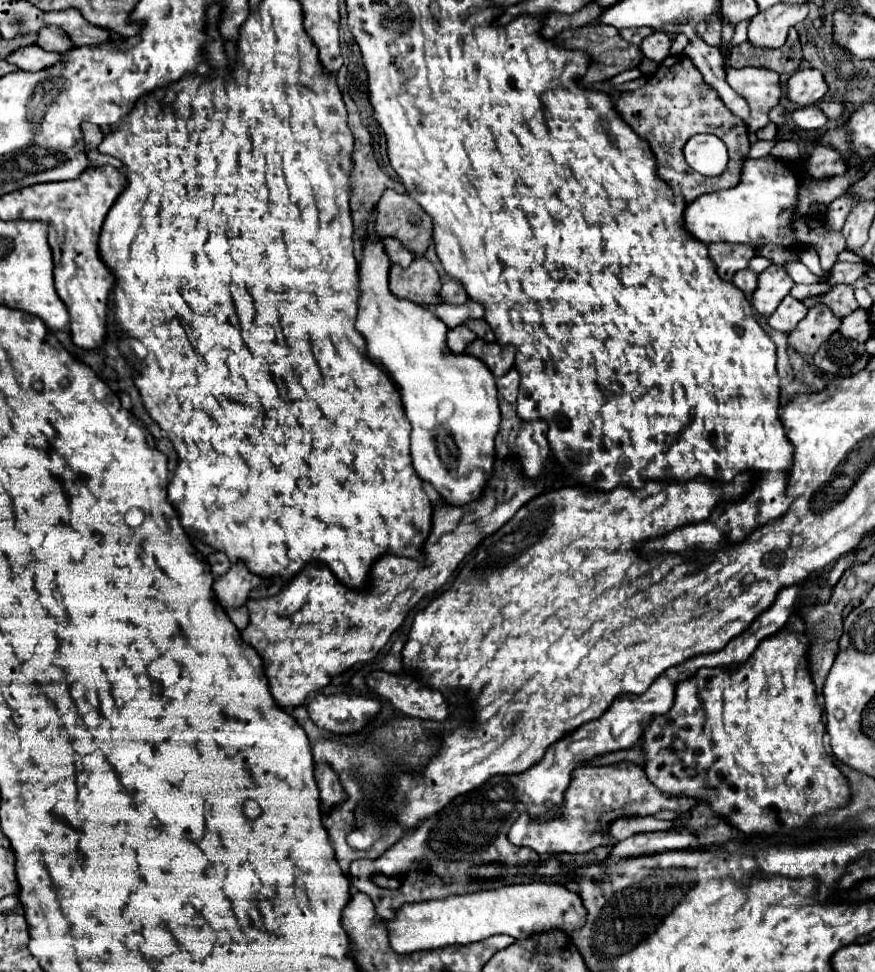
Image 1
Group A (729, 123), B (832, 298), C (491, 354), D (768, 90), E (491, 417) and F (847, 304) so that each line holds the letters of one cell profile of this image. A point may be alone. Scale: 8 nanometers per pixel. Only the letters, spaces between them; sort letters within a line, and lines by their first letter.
A
B F
C
D
E

